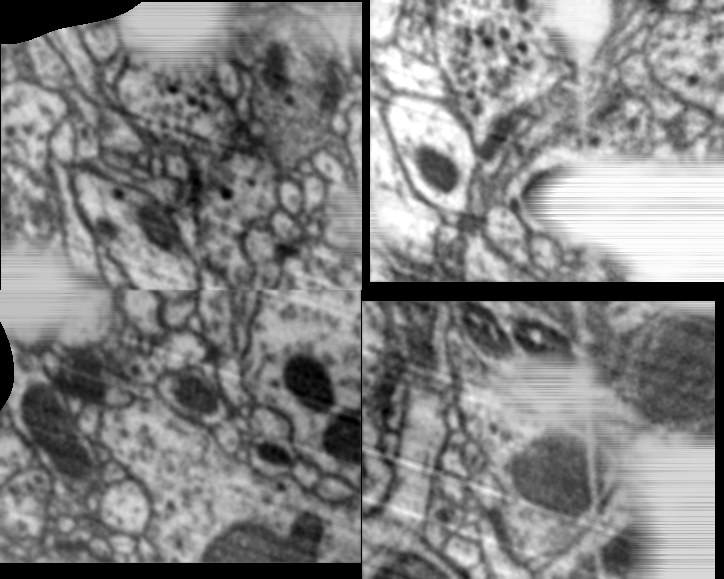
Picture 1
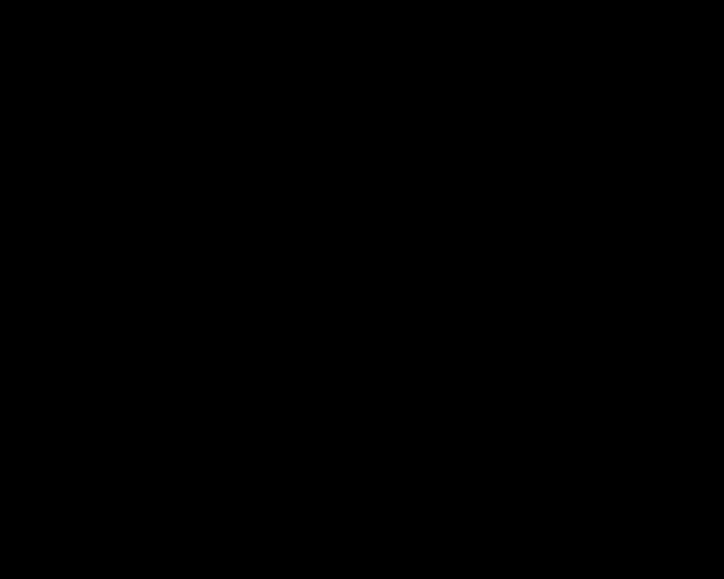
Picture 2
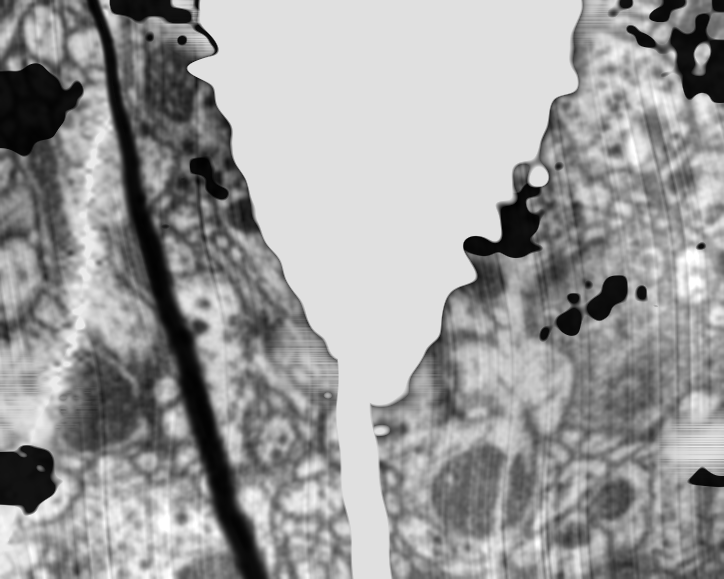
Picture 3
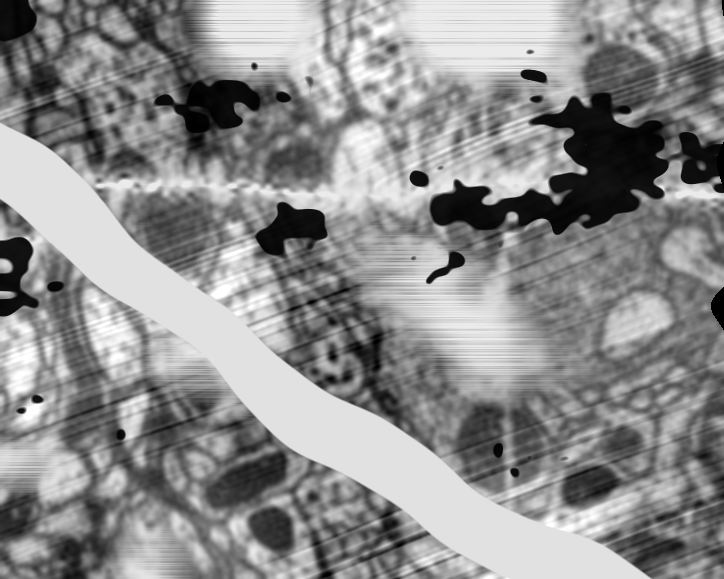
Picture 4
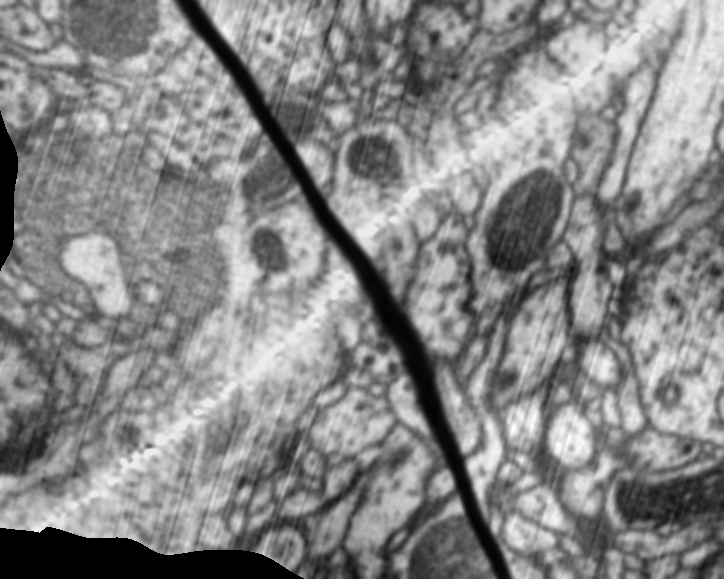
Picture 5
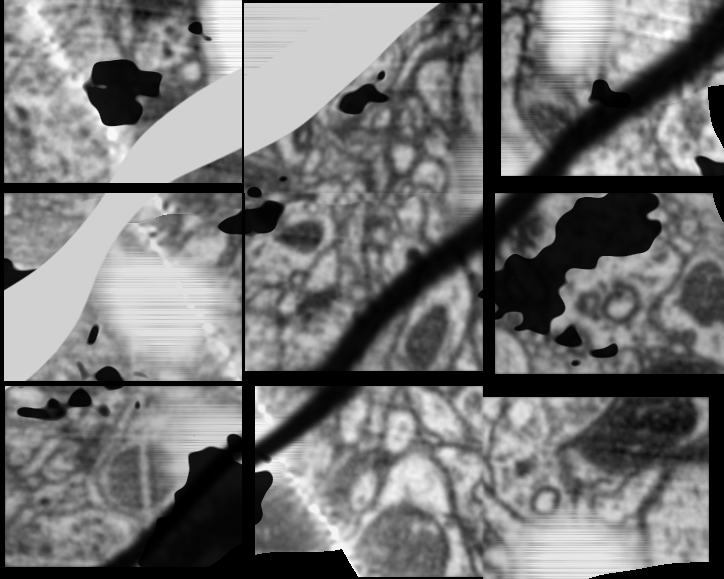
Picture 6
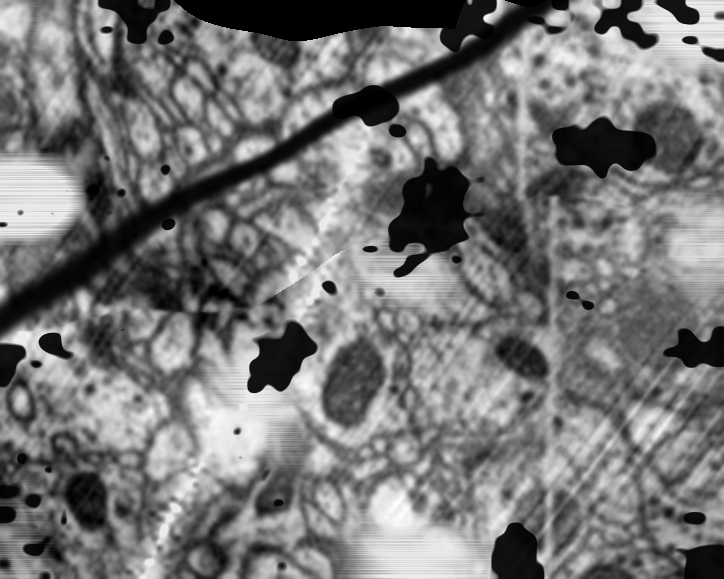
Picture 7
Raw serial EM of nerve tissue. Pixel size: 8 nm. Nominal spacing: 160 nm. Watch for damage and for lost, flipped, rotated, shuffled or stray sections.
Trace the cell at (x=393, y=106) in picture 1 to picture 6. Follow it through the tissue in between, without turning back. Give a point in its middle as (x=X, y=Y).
(x=203, y=250)

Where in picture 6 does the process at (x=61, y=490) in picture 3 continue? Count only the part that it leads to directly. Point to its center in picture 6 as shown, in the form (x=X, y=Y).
(x=509, y=363)

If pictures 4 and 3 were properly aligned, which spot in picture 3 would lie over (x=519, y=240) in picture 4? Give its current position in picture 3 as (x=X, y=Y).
(x=533, y=279)

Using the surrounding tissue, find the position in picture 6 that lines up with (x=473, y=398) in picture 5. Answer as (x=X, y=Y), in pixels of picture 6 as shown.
(x=407, y=335)

